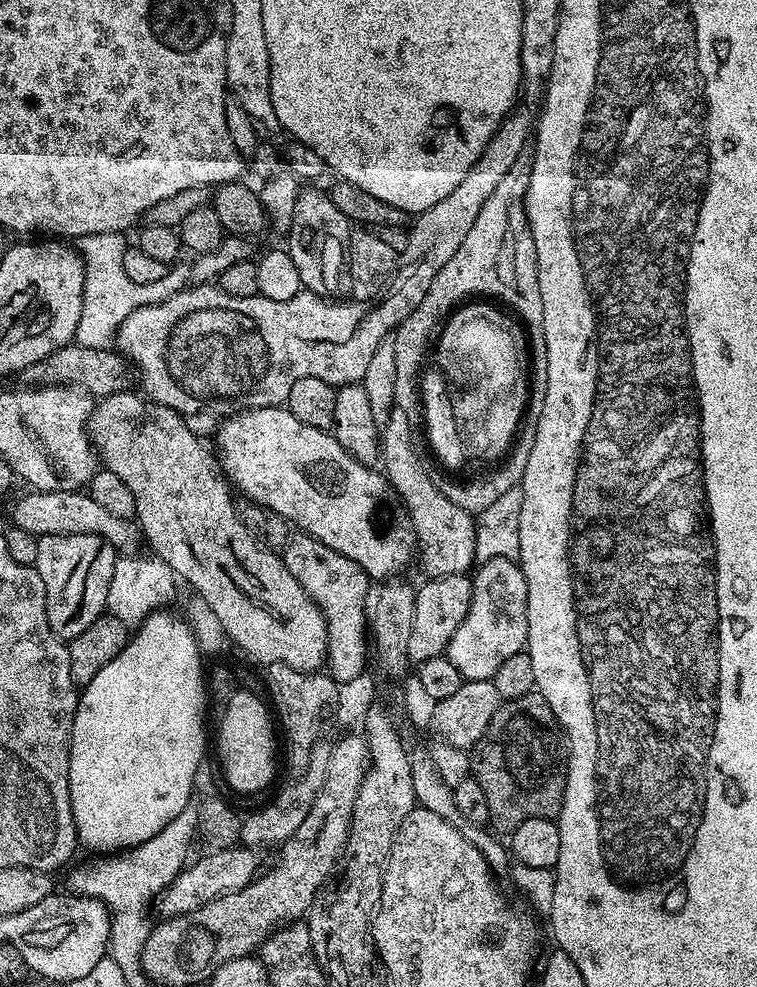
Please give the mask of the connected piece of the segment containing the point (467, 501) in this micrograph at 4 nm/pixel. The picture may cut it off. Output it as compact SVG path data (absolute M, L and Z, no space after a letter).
M531 143L522 146L522 154L514 158L514 166L510 166L502 182L498 182L494 194L486 198L482 210L478 210L478 218L475 219L474 226L470 226L470 234L466 234L466 239L462 242L462 246L458 246L454 258L450 258L450 262L446 262L446 266L438 270L438 274L430 282L430 290L426 290L426 298L418 302L414 314L407 316L391 337L395 355L396 407L403 410L409 424L420 426L424 424L421 401L417 399L413 404L408 404L408 393L417 394L421 387L421 377L426 371L424 359L428 356L427 344L432 331L434 336L442 321L457 305L469 298L491 298L501 305L509 304L514 310L512 312L519 317L526 329L526 336L530 341L530 391L527 407L516 429L510 451L493 467L497 468L489 476L484 476L481 480L472 480L469 484L453 480L448 484L448 488L442 491L442 494L446 494L446 498L450 498L450 502L454 502L454 506L462 506L462 510L473 514L482 513L502 494L520 486L526 474L526 462L530 458L530 450L534 447L538 418L542 418L542 402L546 402L546 346L542 294L538 290L538 258L524 209L535 153L535 147Z

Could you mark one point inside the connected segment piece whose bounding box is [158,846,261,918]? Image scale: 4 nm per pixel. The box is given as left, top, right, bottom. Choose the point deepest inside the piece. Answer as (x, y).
(227, 869)

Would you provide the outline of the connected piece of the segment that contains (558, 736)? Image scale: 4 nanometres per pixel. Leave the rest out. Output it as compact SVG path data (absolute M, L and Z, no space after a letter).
M533 690L520 698L503 701L494 718L490 718L486 734L482 734L471 753L472 776L486 793L486 803L490 805L491 827L501 828L504 834L510 834L518 826L522 826L526 818L551 820L559 817L566 794L569 755L568 737L564 734L564 728L558 722L554 710L550 710L550 702L546 702L546 698L542 698L539 692Z

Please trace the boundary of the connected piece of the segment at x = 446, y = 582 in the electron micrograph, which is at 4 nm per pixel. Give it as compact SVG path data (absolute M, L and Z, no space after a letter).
M450 574L449 576L433 576L423 581L424 585L416 588L414 602L414 627L410 629L408 658L413 665L420 665L435 656L447 653L450 638L454 638L454 630L466 618L466 610L470 610L472 597L472 576Z

